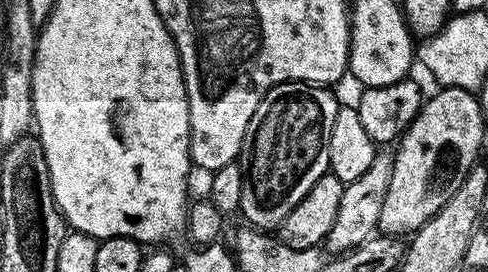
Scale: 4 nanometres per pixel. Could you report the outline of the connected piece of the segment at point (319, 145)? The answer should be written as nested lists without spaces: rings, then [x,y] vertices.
[[[279,82],[258,98],[236,159],[242,173],[242,185],[236,190],[238,206],[256,230],[277,231],[308,188],[329,171],[328,136],[340,105],[330,90],[322,84]]]

